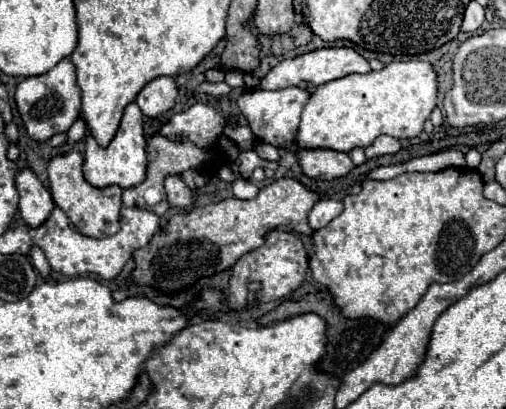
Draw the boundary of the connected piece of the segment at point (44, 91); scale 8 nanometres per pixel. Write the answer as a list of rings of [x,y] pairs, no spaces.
[[[66,57],[44,75],[22,79],[16,87],[16,105],[26,125],[26,131],[32,139],[48,141],[52,135],[68,131],[70,125],[80,117],[80,111],[82,111],[82,95],[76,83],[74,63]]]

